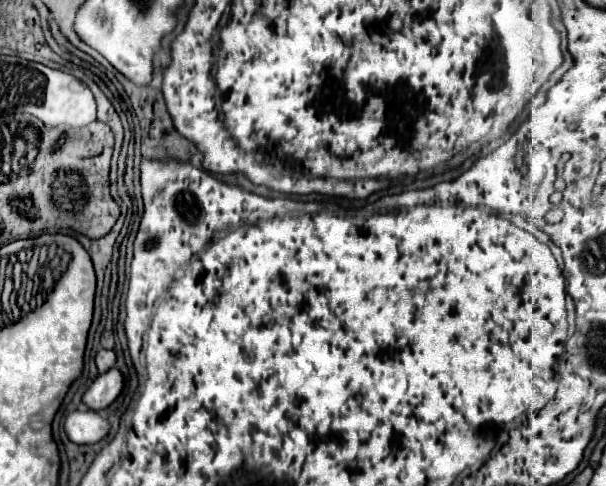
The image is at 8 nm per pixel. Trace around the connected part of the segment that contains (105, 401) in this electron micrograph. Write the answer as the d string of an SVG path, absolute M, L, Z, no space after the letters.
M110 368L108 372L100 374L94 380L94 384L84 394L84 402L92 410L104 410L104 408L108 408L120 396L122 388L124 388L122 372L118 368Z

